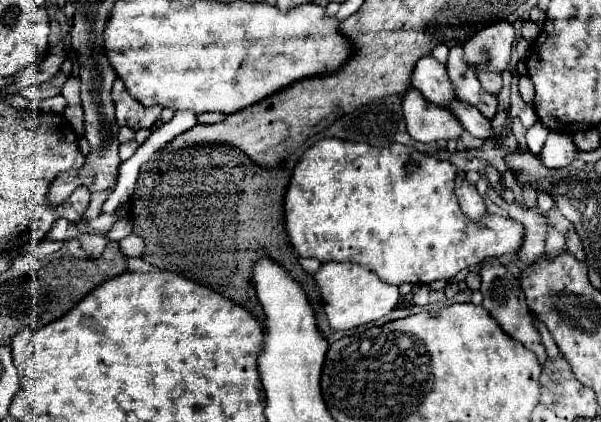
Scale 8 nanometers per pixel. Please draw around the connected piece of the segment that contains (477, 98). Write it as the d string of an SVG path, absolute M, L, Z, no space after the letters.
M452 47L450 49L446 69L448 69L448 75L450 75L456 97L462 99L462 101L468 101L482 115L492 119L496 115L496 109L498 109L498 97L490 95L482 89L478 77L470 69L470 65L464 61L462 47Z

